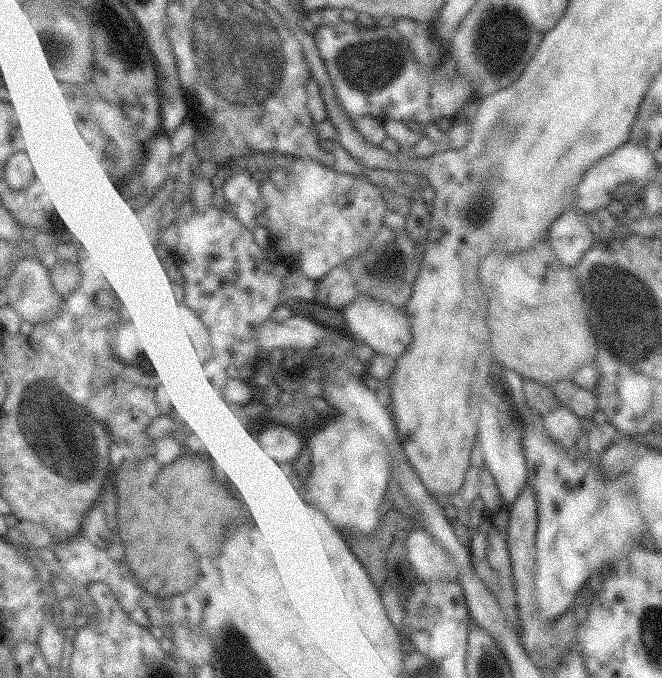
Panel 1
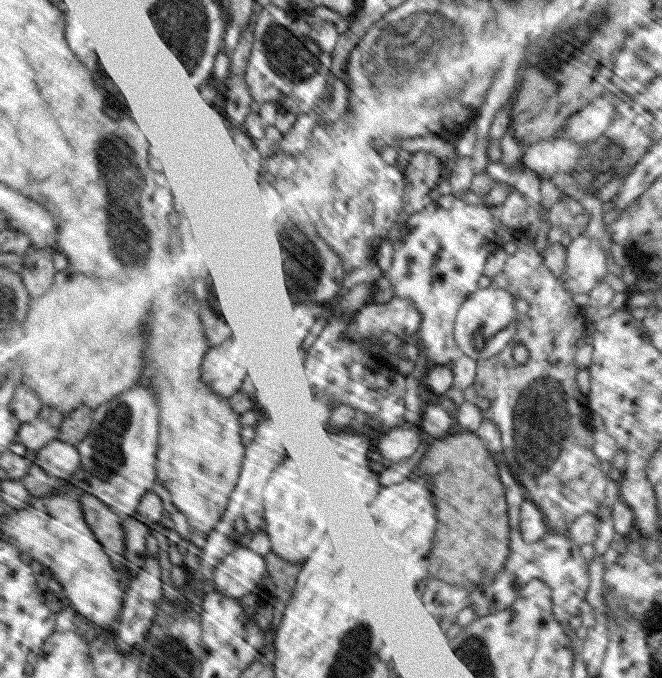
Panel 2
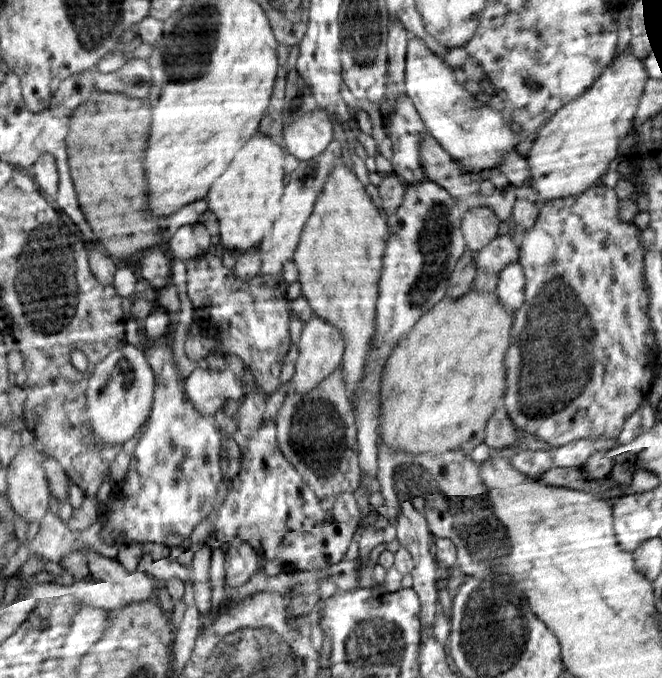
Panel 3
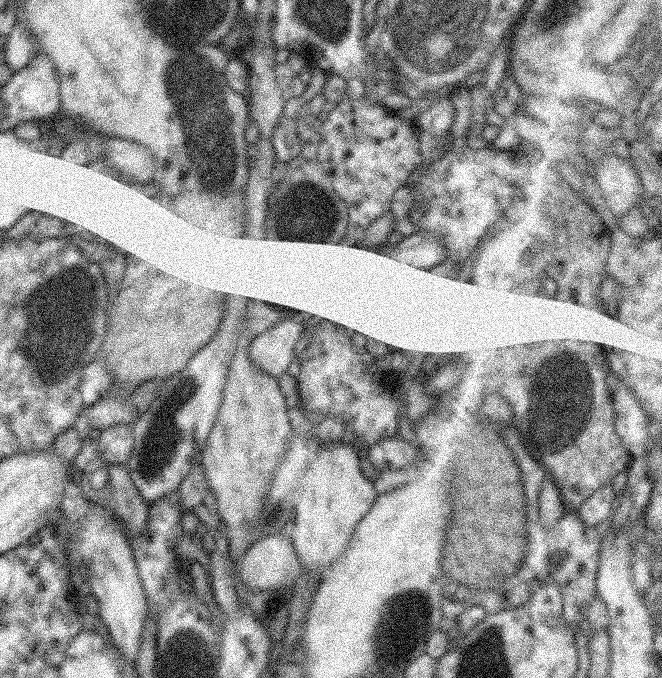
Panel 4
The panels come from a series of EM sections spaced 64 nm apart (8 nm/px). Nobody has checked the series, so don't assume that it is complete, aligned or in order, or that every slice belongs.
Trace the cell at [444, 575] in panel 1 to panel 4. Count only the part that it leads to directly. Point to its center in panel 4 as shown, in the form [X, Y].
[273, 564]

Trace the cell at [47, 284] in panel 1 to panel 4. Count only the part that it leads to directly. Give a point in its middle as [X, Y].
[618, 177]

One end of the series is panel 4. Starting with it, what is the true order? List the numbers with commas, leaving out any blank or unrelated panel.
4, 3, 2, 1

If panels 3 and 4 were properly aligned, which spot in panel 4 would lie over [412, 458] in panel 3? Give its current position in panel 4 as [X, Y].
[210, 193]

